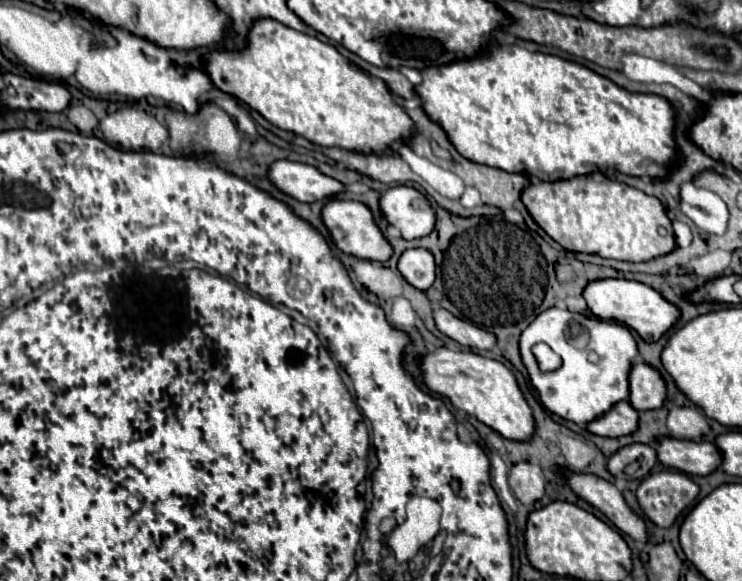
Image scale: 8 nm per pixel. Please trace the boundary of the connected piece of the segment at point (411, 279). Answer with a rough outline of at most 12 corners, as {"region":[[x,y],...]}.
{"region":[[407,249],[397,269],[409,285],[427,291],[435,261],[427,249]]}

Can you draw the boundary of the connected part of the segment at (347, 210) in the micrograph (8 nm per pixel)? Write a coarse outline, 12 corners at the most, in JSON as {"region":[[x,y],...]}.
{"region":[[331,199],[321,219],[335,247],[379,263],[393,247],[359,201]]}

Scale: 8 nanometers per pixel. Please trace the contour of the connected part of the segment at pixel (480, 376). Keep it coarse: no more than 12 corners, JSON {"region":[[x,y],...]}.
{"region":[[471,351],[419,357],[427,389],[505,439],[535,431],[513,373]]}

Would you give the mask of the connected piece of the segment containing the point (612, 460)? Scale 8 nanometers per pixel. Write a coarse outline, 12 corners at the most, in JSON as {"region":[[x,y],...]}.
{"region":[[633,443],[607,459],[617,479],[643,479],[657,463],[651,445]]}

